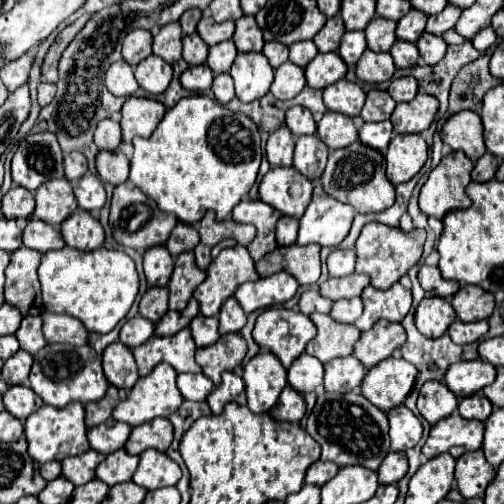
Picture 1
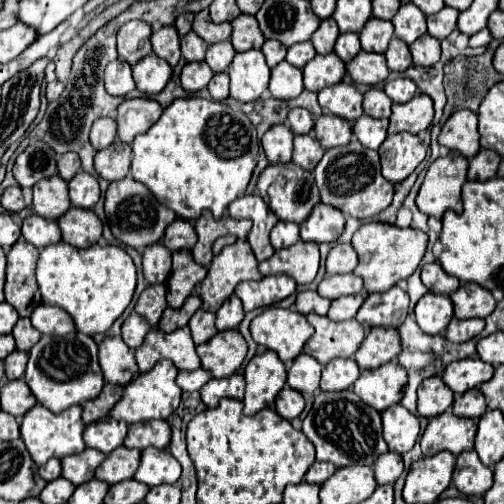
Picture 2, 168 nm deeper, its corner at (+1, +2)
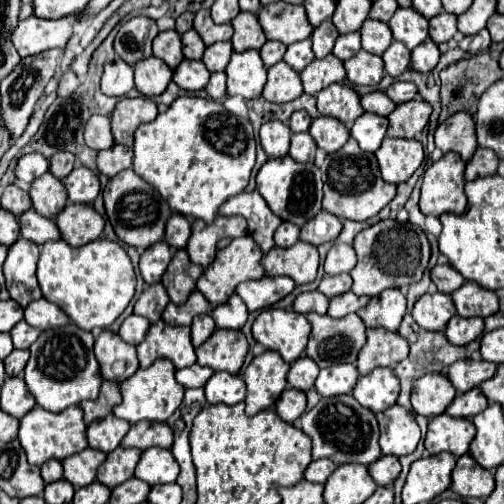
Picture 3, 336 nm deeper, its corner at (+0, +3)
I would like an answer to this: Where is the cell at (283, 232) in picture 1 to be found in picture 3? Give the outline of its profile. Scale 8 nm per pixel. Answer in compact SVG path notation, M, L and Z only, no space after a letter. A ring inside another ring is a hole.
M283 222L275 232L275 244L277 246L291 246L299 240L299 226L291 222Z

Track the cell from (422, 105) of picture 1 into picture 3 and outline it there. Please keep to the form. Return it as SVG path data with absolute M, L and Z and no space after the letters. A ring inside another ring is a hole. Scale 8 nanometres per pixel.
M421 98L399 104L389 116L387 136L391 138L415 138L429 122L431 108Z

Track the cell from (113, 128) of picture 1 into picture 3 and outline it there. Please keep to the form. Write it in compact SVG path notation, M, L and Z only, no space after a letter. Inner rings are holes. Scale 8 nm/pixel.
M91 116L85 128L85 142L93 150L107 150L115 144L107 116Z

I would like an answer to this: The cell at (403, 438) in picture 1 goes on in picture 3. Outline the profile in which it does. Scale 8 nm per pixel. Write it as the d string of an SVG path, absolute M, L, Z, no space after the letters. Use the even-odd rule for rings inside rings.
M395 404L385 412L379 412L377 420L381 428L379 444L383 454L405 456L415 450L417 442L421 440L421 432L415 422L415 416L409 410Z

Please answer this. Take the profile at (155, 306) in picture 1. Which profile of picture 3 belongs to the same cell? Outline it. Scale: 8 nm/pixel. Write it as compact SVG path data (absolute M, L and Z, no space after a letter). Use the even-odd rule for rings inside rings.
M157 282L153 286L147 286L143 290L143 294L137 298L135 314L145 316L153 324L153 322L157 322L161 318L161 314L163 314L167 304L169 304L169 296L167 296L163 284Z

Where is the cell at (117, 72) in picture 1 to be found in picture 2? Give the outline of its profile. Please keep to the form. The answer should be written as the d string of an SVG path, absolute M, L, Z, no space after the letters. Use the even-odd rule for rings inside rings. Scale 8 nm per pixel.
M112 61L106 67L106 75L104 75L104 83L106 83L106 91L110 95L128 95L134 89L134 79L132 79L132 69L126 61Z

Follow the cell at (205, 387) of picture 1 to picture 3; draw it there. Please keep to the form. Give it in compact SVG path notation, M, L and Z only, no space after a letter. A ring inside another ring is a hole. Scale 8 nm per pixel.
M193 364L193 366L189 366L189 368L177 370L177 372L175 372L175 378L177 378L177 382L183 384L185 388L201 388L201 386L211 378L211 374L213 374L211 368Z

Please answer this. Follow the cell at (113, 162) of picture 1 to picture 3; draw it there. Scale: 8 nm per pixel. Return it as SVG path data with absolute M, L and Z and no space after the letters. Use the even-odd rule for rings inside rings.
M113 144L109 150L101 150L97 154L97 168L107 178L113 178L121 170L131 168L131 160L133 160L133 150L131 148L121 146L121 144Z

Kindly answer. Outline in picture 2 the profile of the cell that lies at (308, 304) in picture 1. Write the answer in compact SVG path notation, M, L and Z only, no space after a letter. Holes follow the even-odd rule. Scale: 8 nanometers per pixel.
M302 291L302 293L298 293L294 307L302 315L308 315L308 313L326 315L328 309L330 309L330 301L324 299L324 297L320 297L318 291Z

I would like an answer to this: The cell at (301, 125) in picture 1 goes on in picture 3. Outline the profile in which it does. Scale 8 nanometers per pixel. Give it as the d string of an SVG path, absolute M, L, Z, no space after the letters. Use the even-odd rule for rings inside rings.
M299 110L299 112L293 112L291 120L289 120L289 128L293 132L307 132L311 126L311 116L305 112L305 110Z

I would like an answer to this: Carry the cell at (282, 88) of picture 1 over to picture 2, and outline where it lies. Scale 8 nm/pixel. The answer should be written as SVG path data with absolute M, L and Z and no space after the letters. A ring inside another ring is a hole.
M282 61L272 69L270 85L268 85L268 91L272 93L272 97L294 99L302 93L302 89L304 89L302 71L298 67L290 65L288 61Z

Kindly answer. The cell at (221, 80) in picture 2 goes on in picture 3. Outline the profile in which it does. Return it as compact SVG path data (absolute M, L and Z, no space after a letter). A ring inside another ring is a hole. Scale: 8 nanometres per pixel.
M215 72L211 74L211 80L207 84L207 94L213 98L213 100L221 100L225 98L225 72Z

